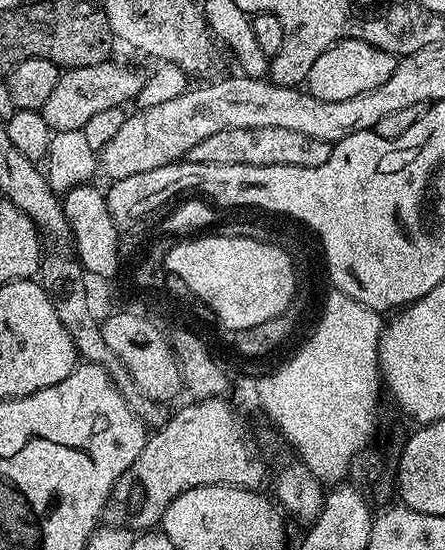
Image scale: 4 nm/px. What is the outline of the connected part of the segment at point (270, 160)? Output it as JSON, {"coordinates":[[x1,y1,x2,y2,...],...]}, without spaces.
{"coordinates":[[260,126,259,128,233,128,211,134,188,150,185,159,192,164,251,164,252,166,304,166,315,168,324,166,330,157,331,144,320,138,308,138,297,130,280,130,280,126]]}

